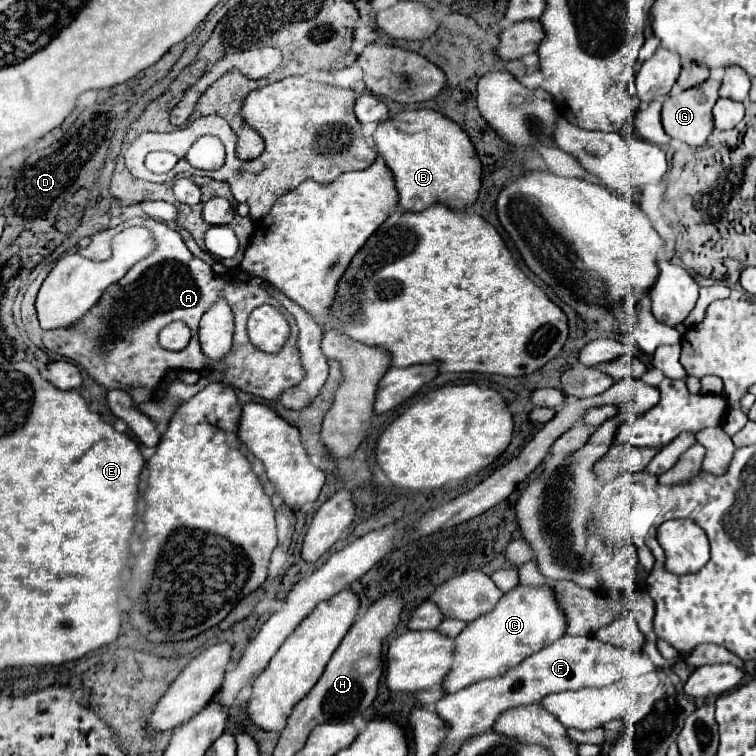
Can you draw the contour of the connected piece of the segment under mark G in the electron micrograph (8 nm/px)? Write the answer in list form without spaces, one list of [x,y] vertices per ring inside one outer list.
[[[708,79],[700,87],[692,87],[688,91],[682,91],[680,95],[668,97],[666,103],[664,103],[664,109],[662,109],[662,123],[664,123],[666,133],[672,139],[678,139],[678,141],[688,143],[688,145],[702,145],[702,143],[706,143],[708,135],[714,129],[712,107],[718,101],[718,89],[720,89],[720,85],[722,85],[722,81]]]

